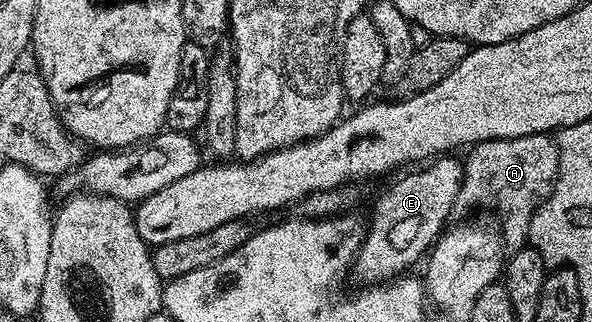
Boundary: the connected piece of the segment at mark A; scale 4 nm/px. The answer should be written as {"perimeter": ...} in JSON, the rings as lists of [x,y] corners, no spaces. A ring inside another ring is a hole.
{"perimeter":[[[550,133],[477,142],[463,162],[463,186],[458,205],[488,206],[499,217],[504,247],[508,251],[528,245],[529,224],[541,202],[546,202],[559,176],[559,147]]]}

